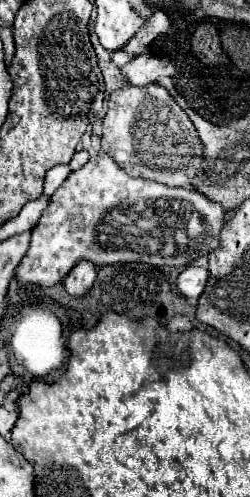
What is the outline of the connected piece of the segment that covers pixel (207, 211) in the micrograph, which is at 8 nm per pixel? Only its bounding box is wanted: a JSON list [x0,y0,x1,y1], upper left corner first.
[17,154,227,286]

